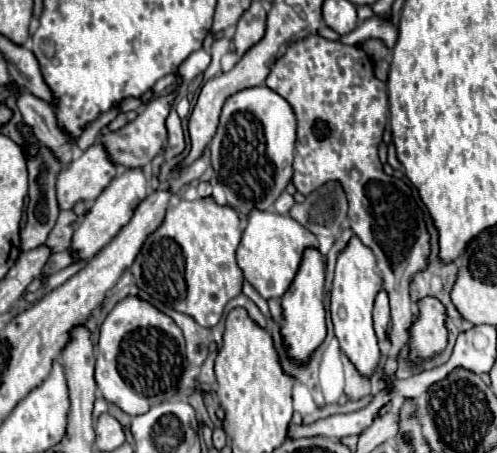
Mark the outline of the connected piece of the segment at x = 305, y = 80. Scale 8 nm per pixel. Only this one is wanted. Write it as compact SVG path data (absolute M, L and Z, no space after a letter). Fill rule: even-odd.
M319 35L305 37L287 49L287 53L273 65L265 85L279 93L295 111L297 117L297 143L293 161L293 185L299 193L309 195L327 181L339 181L349 201L349 227L377 257L383 273L383 287L391 299L391 351L385 363L387 383L397 369L397 355L407 341L407 327L411 325L413 307L409 301L409 281L417 271L423 271L429 257L429 235L425 227L425 205L419 201L417 191L403 181L385 175L377 149L387 123L387 87L373 73L371 57L357 45L349 47L339 41L329 41Z

